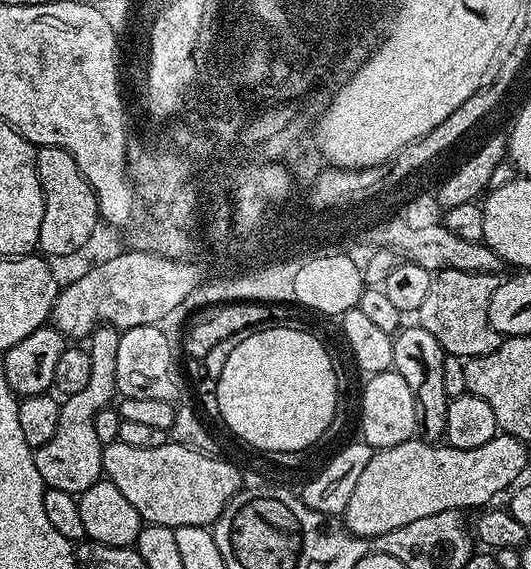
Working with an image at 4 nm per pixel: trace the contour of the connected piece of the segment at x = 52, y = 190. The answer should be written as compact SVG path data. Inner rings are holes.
M38 148L35 164L45 201L45 217L41 217L38 250L47 257L76 252L92 236L93 227L101 220L97 197L81 169L77 169L77 161L65 148Z

